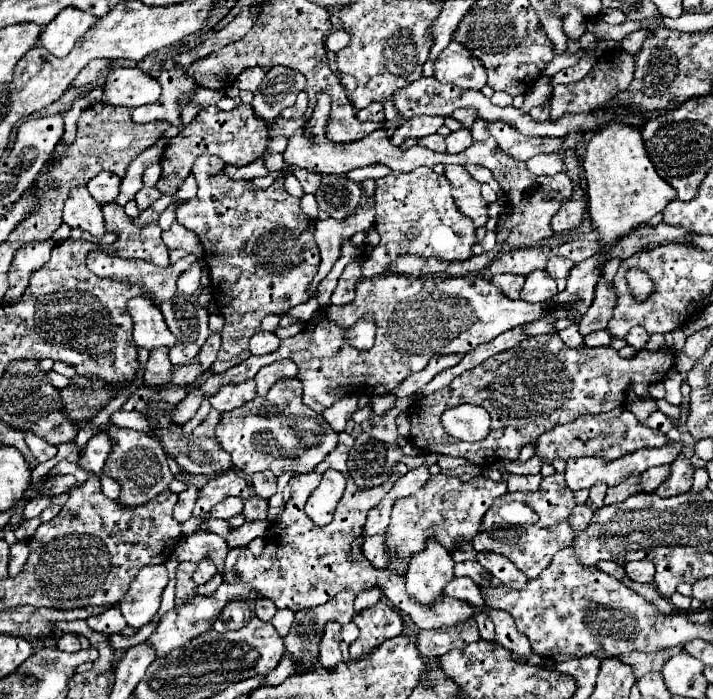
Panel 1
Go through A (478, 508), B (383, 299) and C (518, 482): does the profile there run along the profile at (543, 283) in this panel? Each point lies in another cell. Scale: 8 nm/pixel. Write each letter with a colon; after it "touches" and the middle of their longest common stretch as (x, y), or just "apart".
A: apart
B: touches (535, 303)
C: apart

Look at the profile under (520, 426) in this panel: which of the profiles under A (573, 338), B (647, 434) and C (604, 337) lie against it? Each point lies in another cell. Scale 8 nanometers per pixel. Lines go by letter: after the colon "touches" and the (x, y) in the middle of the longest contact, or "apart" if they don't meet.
A: touches (565, 345)
B: touches (578, 417)
C: touches (596, 346)

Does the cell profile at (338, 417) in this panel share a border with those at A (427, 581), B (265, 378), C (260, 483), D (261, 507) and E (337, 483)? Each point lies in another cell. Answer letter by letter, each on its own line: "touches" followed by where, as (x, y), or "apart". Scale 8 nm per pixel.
A: apart
B: apart
C: apart
D: apart
E: apart

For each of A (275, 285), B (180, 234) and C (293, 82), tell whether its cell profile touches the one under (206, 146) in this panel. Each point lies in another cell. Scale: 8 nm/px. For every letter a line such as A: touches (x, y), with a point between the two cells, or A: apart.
A: touches (209, 154)
B: apart
C: touches (257, 115)

